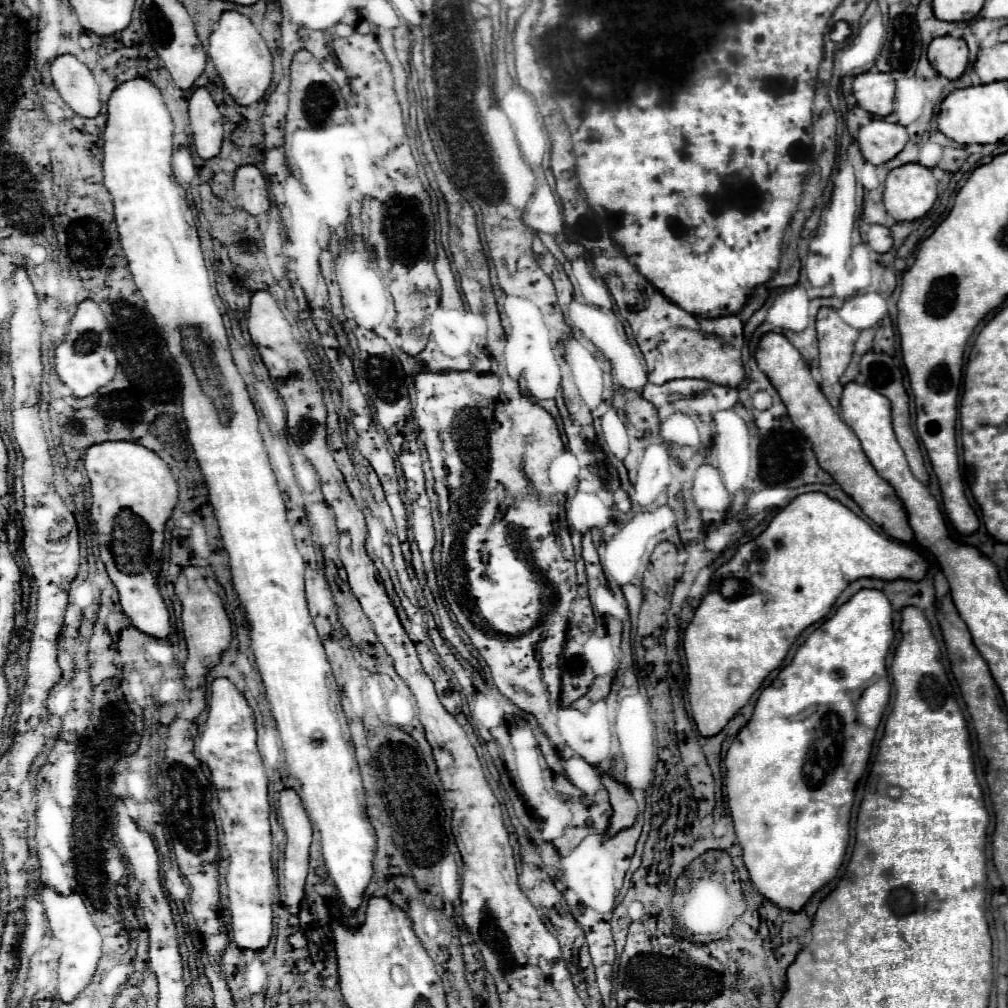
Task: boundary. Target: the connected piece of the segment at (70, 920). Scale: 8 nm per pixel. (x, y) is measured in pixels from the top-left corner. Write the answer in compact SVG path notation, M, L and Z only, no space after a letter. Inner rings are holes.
M41 888L41 902L45 906L45 916L49 920L53 936L63 944L63 954L59 960L59 996L71 1002L81 990L91 984L97 962L101 958L101 934L95 930L93 920L79 894L61 896L51 888Z

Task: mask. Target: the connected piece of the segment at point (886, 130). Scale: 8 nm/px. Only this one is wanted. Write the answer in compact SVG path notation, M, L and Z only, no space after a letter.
M873 118L871 124L861 126L857 142L867 162L885 164L907 144L909 136L901 124L891 124L881 118Z

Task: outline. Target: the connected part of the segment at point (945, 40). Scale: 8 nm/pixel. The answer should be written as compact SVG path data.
M941 36L929 44L927 58L941 76L957 80L967 66L967 44L963 38Z

